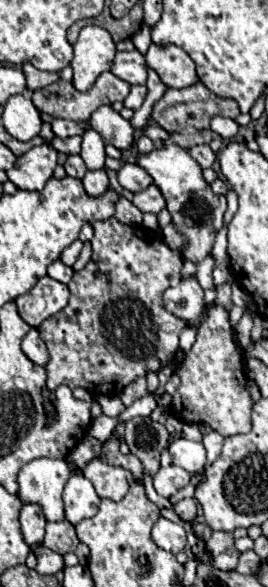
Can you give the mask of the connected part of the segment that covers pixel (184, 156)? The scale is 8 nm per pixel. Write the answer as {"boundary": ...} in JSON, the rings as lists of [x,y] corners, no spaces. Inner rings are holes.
{"boundary":[[[166,144],[148,154],[138,154],[138,166],[152,176],[154,184],[160,188],[166,200],[166,208],[172,214],[174,226],[186,236],[188,248],[184,250],[182,256],[192,258],[196,262],[208,256],[214,244],[216,230],[222,228],[226,196],[218,196],[210,190],[210,184],[206,184],[202,178],[202,168],[196,164],[196,160],[192,160],[188,150],[176,144]]]}

